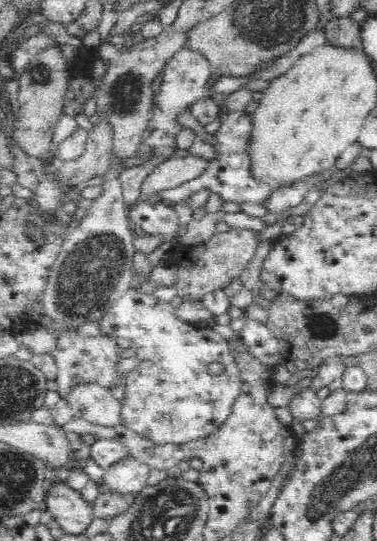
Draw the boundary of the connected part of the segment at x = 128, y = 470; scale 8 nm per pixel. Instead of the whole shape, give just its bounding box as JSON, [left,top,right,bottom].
[104,457,151,495]

